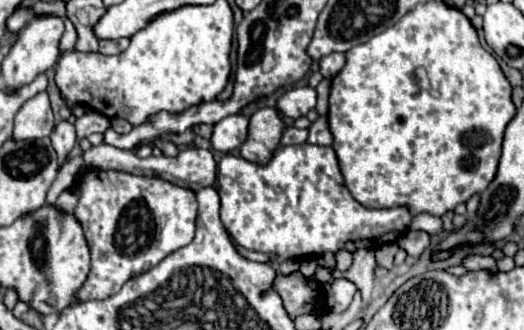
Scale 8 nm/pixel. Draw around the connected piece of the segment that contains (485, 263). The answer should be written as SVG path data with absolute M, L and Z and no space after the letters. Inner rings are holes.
M469 255L464 258L463 264L470 271L478 271L481 269L497 272L497 264L492 256Z

